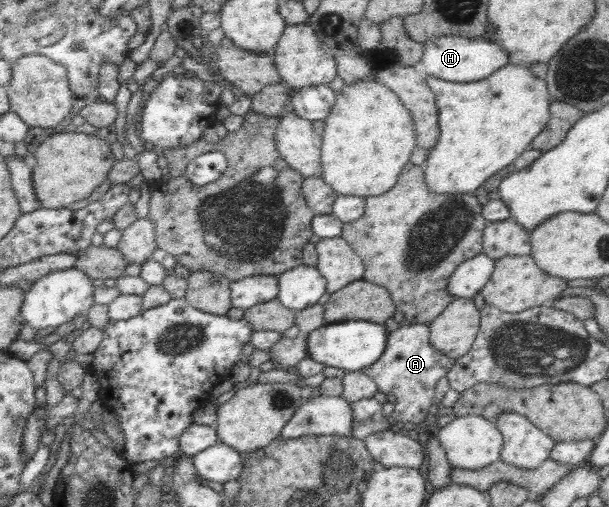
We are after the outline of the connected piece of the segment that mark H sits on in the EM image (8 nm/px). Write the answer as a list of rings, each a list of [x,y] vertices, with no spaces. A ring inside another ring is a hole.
[[[462,36],[433,37],[423,43],[424,56],[419,62],[419,68],[425,76],[432,75],[454,82],[474,82],[485,79],[494,71],[509,64],[507,52],[495,42],[485,37],[466,38]]]

